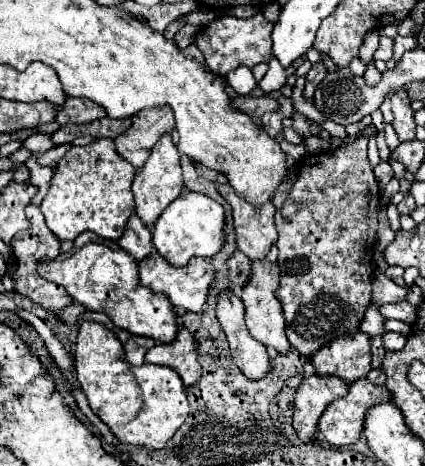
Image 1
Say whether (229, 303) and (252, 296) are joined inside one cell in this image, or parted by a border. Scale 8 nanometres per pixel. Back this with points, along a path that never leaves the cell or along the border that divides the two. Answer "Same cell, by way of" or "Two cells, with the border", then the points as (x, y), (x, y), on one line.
Two cells, with the border (238, 293), (244, 305), (244, 318), (249, 328), (249, 333), (257, 341), (261, 341), (263, 345), (266, 345), (271, 354)

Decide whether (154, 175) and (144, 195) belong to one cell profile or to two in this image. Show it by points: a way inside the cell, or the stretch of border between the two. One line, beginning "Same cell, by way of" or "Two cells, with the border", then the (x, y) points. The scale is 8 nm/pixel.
Same cell, by way of (146, 185)

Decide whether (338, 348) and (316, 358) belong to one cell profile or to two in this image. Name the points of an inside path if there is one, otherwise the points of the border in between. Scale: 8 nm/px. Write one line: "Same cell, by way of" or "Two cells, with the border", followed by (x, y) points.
Same cell, by way of (333, 361)

